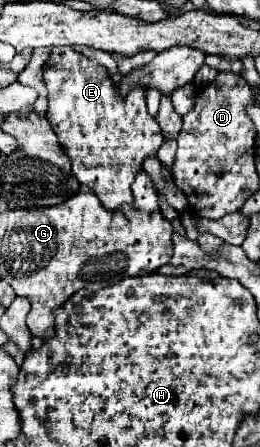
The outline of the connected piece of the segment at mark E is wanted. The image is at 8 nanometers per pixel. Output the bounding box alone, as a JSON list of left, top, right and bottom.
[43,48,163,210]

